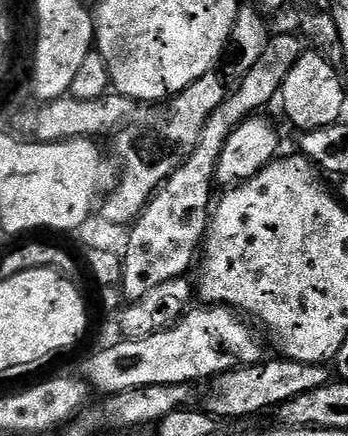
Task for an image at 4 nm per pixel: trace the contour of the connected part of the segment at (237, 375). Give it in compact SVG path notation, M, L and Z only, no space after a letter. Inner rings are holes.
M279 357L270 362L266 360L254 366L238 367L236 370L217 375L211 383L213 386L207 402L204 403L204 409L207 414L218 420L244 418L270 407L277 408L288 399L326 386L331 380L332 372L327 365L308 365Z

